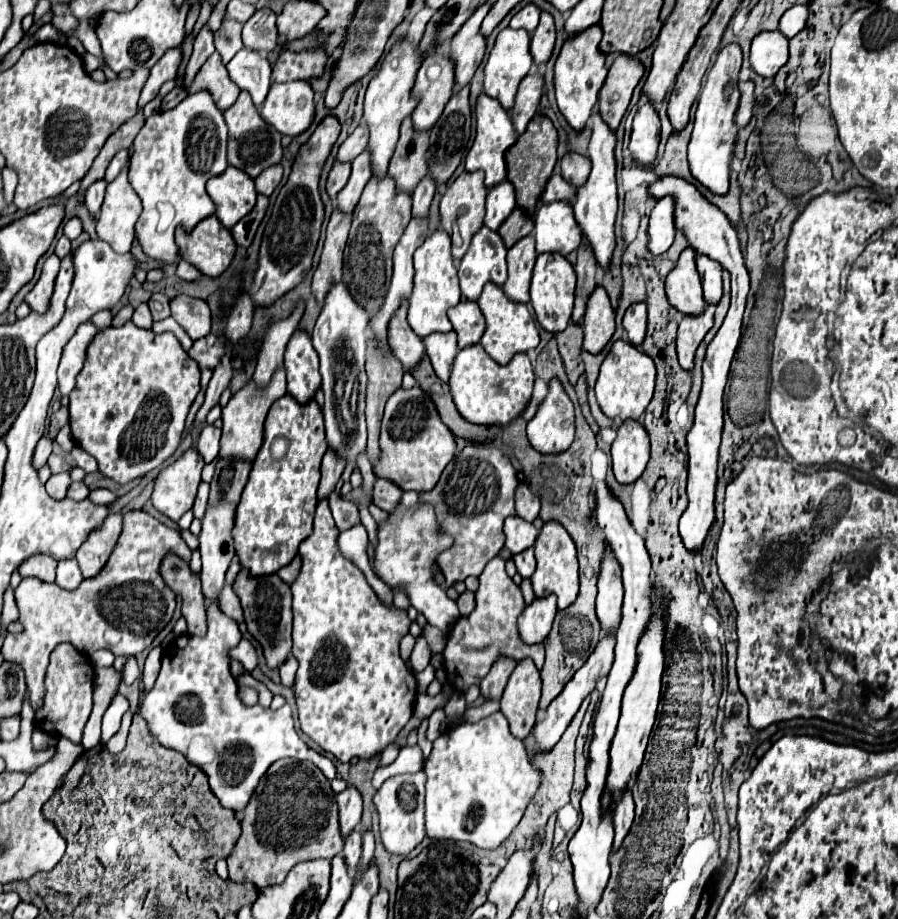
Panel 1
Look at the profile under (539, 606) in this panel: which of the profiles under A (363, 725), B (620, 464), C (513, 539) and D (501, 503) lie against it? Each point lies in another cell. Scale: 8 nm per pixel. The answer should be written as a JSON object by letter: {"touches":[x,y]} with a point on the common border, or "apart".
{"A":"apart","B":"apart","C":"apart","D":"apart"}

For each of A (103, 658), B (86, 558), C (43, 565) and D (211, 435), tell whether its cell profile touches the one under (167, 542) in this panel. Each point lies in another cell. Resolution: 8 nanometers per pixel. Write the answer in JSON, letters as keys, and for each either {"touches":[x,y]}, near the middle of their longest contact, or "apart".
{"A":{"touches":[109,649]},"B":{"touches":[112,551]},"C":{"touches":[38,580]},"D":"apart"}

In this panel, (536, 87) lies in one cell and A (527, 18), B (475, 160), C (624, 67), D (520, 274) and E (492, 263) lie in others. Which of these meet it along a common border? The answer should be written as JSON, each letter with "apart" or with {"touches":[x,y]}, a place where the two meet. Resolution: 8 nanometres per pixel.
{"A":"apart","B":{"touches":[512,123]},"C":"apart","D":"apart","E":"apart"}

